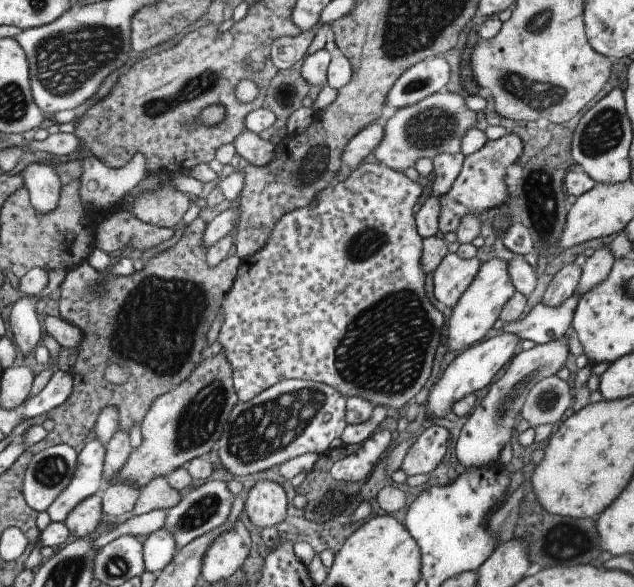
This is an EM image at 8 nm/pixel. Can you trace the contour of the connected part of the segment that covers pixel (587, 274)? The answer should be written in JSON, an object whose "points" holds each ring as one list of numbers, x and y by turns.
{"points":[[608,246,596,249,594,254,586,258,582,265,582,273,577,285,577,291,581,297,591,290,591,287,601,284,610,273,614,265,614,255]]}

